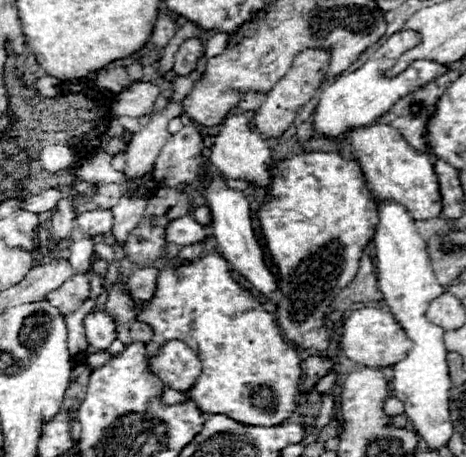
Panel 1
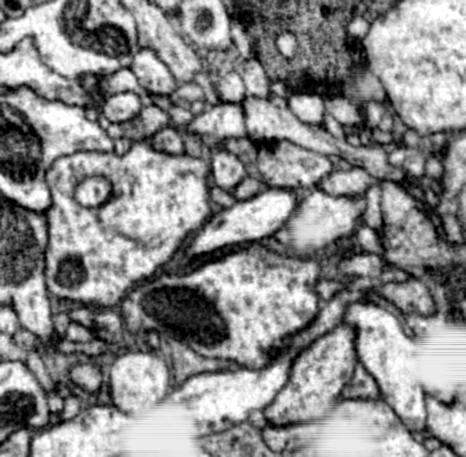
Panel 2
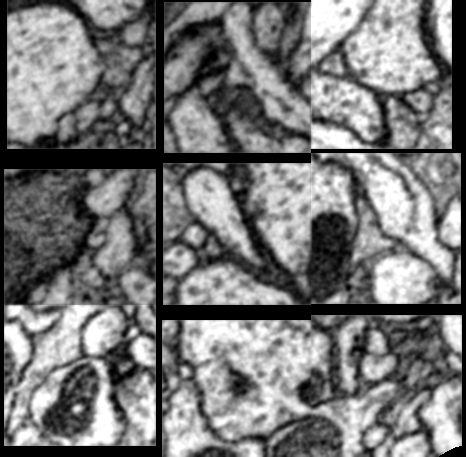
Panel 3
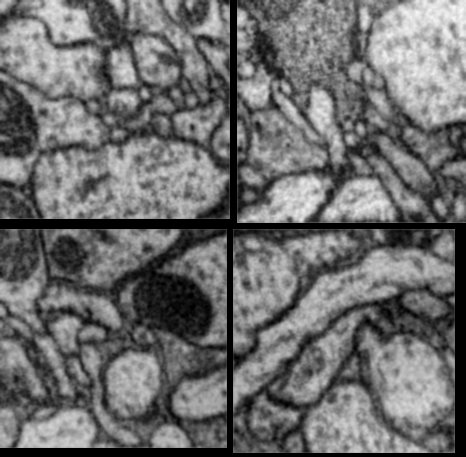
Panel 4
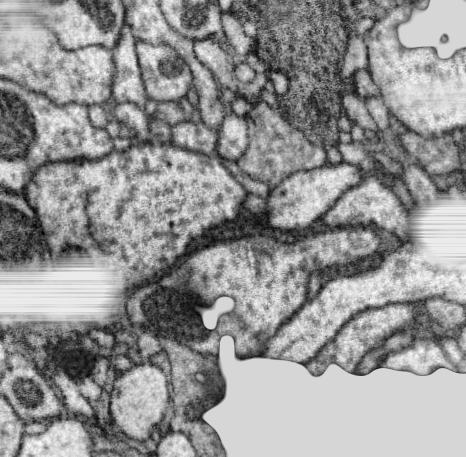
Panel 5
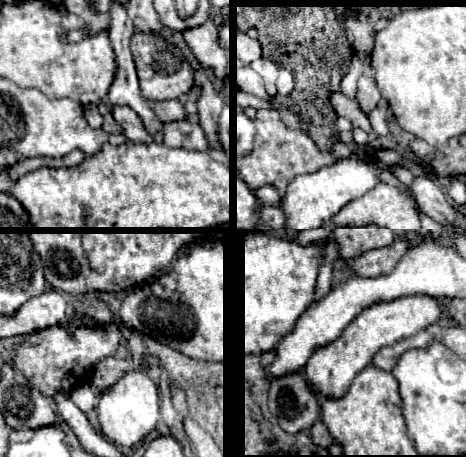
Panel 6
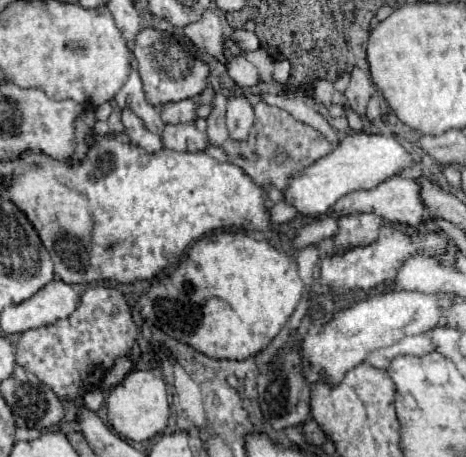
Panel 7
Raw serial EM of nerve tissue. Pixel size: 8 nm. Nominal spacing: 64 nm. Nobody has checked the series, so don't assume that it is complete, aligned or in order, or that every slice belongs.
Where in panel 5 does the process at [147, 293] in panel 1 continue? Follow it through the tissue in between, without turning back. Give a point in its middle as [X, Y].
[158, 128]

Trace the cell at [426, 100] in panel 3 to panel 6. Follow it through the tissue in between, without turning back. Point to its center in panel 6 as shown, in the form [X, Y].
[320, 434]

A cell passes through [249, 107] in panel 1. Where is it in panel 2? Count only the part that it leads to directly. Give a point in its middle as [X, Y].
[368, 238]

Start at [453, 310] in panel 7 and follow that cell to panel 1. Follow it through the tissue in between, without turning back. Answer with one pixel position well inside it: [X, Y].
[278, 113]

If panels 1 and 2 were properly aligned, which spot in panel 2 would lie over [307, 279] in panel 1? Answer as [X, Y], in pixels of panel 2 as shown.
[191, 307]

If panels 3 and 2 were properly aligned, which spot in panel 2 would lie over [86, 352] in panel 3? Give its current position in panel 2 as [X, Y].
[139, 49]

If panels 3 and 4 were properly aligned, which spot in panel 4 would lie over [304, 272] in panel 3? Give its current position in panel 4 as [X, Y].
[179, 272]

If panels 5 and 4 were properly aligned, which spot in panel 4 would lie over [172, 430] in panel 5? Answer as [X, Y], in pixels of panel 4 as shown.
[166, 420]

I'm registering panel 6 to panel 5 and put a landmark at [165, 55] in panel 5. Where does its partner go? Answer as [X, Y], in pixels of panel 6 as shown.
[160, 53]

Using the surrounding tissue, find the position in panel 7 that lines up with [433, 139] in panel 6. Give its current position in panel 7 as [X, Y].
[429, 133]

